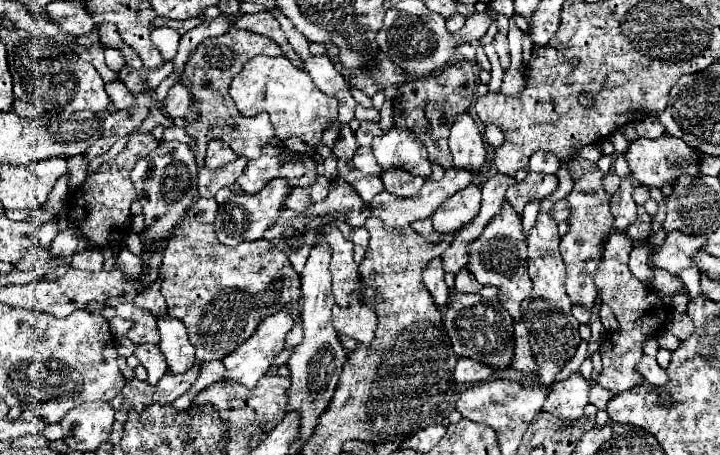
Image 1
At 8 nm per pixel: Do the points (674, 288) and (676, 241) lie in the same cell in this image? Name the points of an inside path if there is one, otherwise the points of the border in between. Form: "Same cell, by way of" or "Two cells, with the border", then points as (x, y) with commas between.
Two cells, with the border (651, 266), (667, 270), (667, 272), (670, 272), (673, 275), (678, 275)

